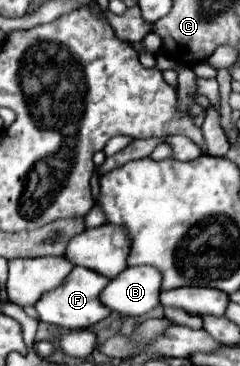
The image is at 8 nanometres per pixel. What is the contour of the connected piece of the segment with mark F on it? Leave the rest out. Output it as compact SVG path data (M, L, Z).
M76 266L54 290L48 290L46 294L42 294L42 298L34 304L34 310L38 312L40 322L56 324L56 326L70 328L70 330L88 328L92 324L98 324L100 320L104 320L110 314L110 310L98 302L98 294L106 284L108 284L108 278L94 274L88 268Z

